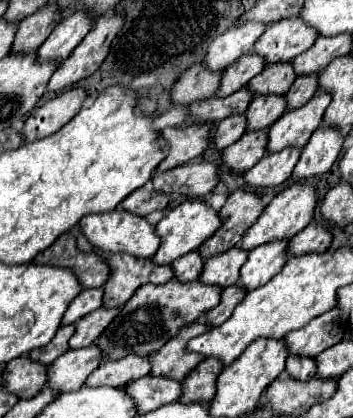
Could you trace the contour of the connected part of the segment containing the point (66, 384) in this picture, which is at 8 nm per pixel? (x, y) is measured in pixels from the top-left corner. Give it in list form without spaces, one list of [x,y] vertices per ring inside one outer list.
[[[97,346],[67,350],[51,366],[47,366],[47,388],[55,392],[73,392],[83,386],[87,376],[99,366]]]

